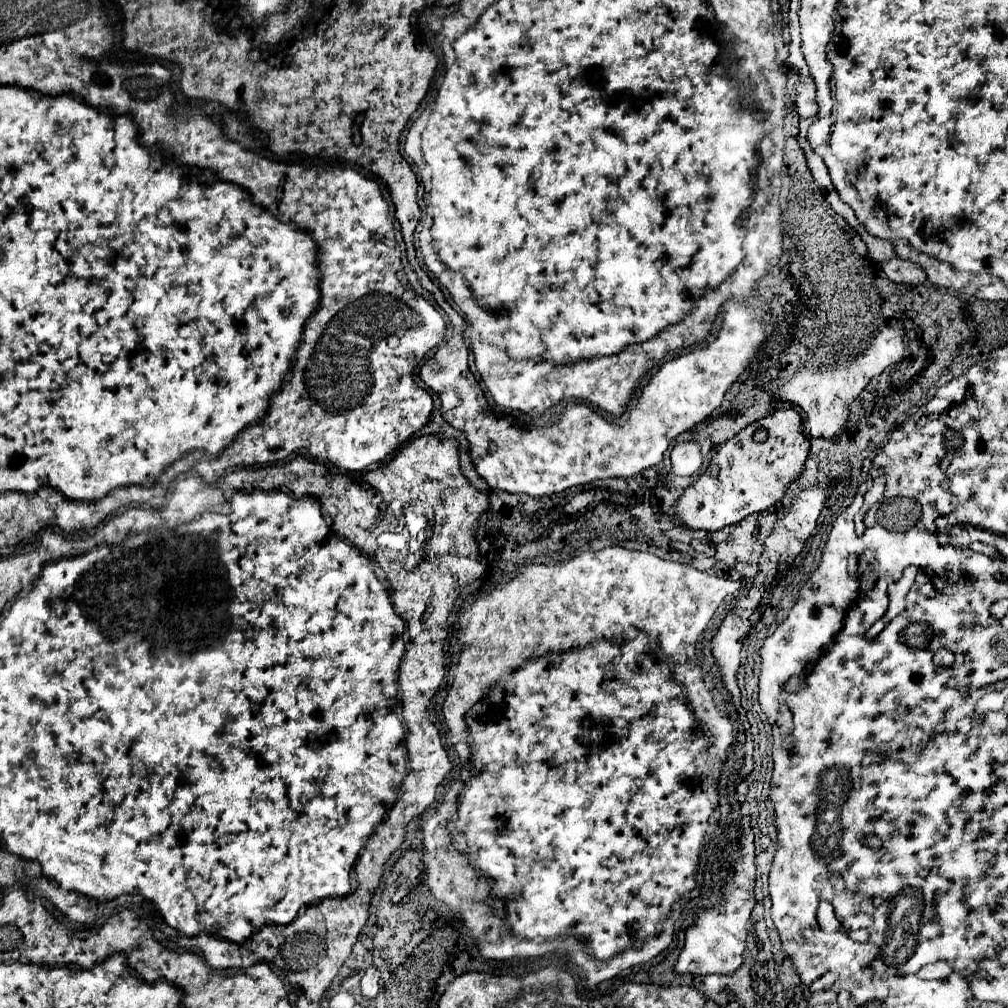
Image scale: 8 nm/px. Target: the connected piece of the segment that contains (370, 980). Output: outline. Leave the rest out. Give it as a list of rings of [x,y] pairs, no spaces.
[[[372,965],[372,967],[368,967],[366,971],[364,971],[364,975],[362,975],[362,995],[364,997],[368,997],[368,999],[374,999],[376,995],[378,995],[378,981],[380,981],[380,971]]]

